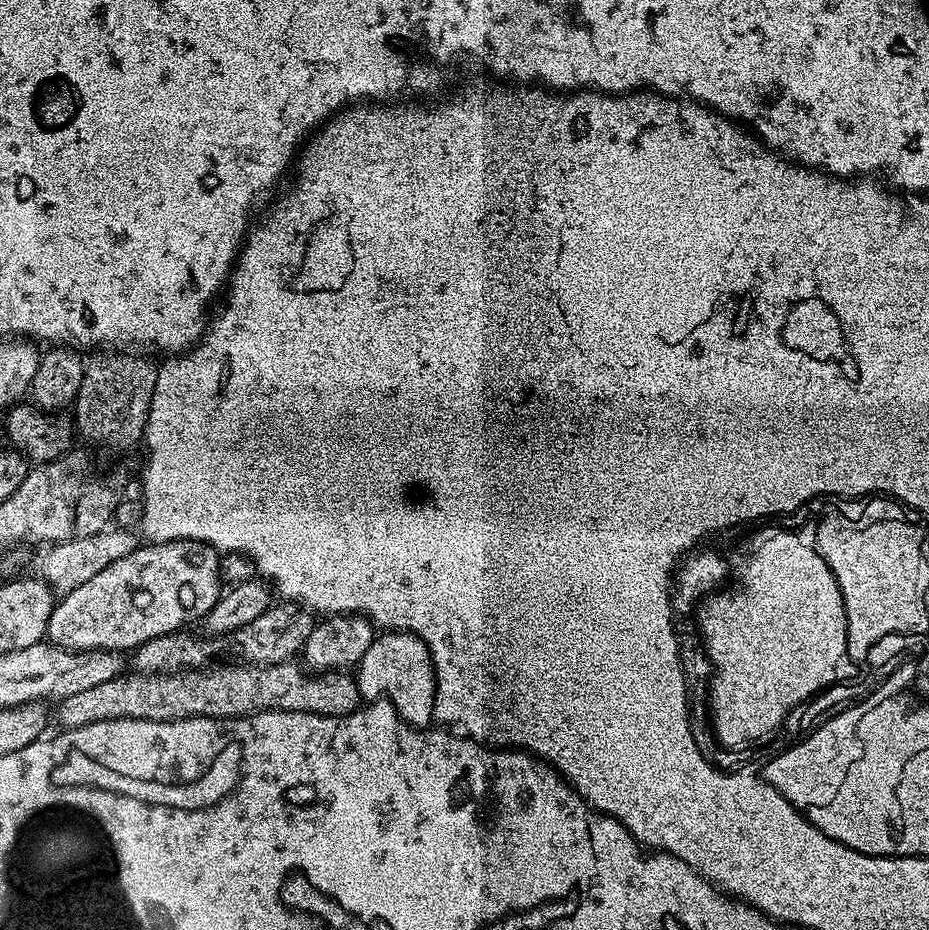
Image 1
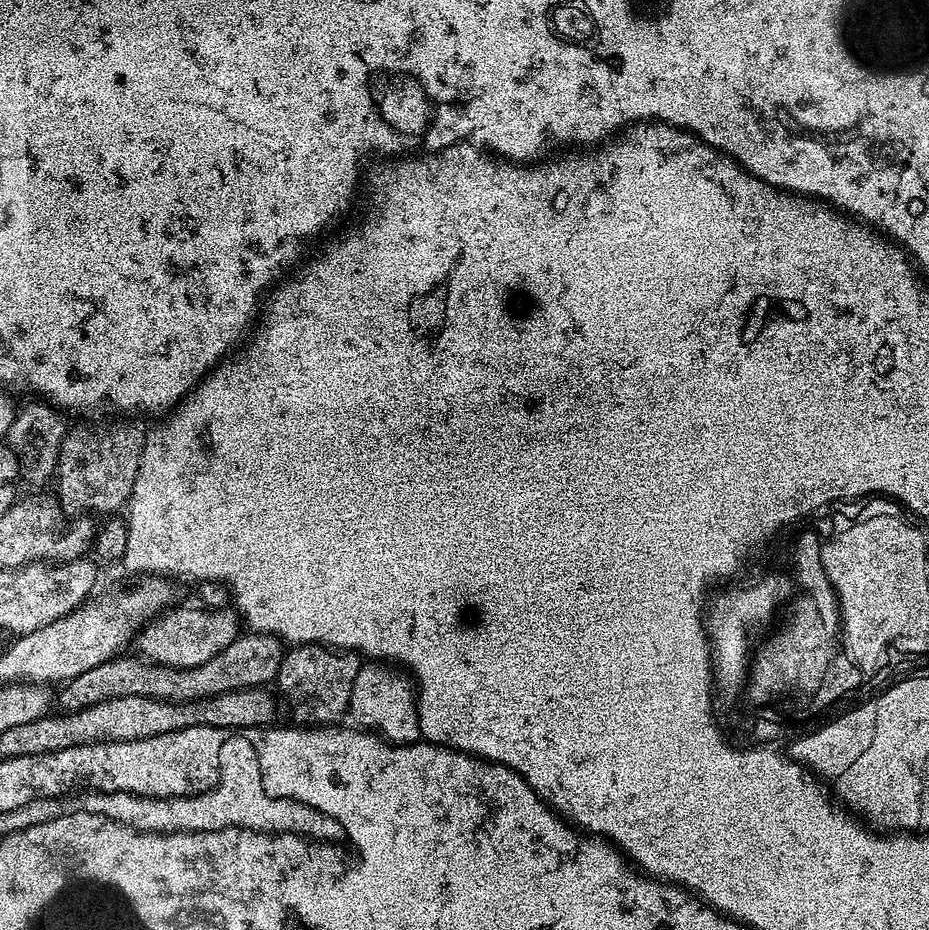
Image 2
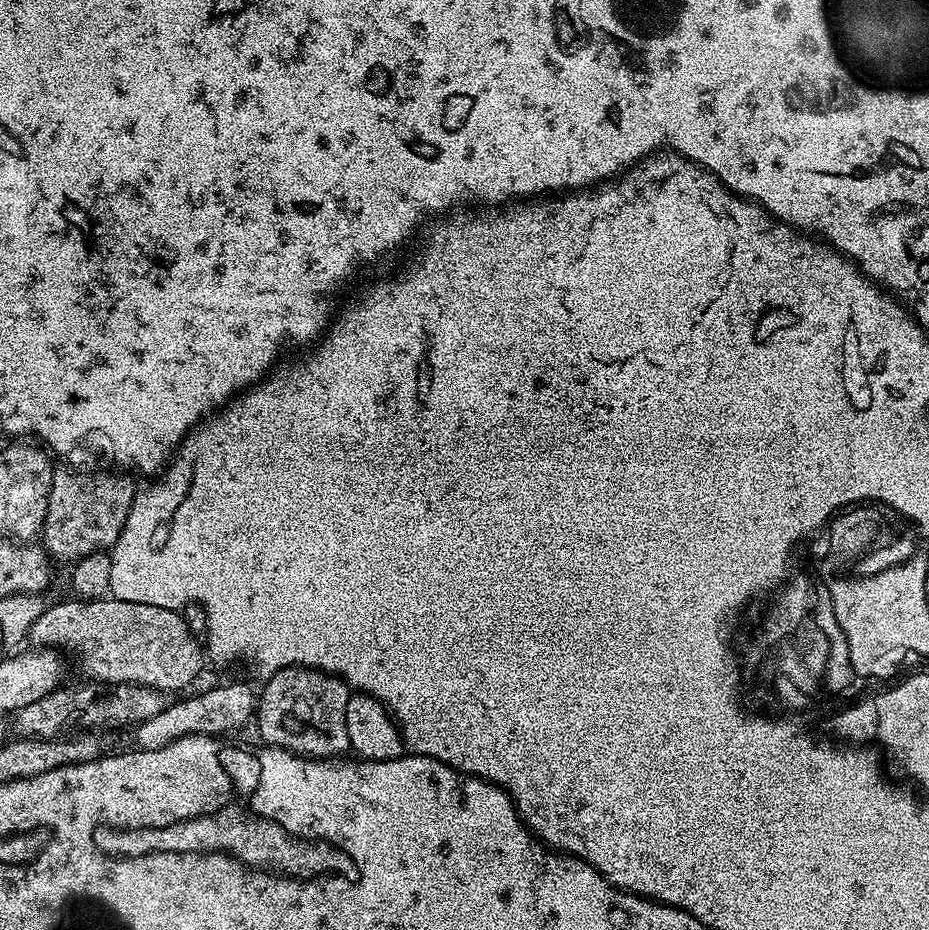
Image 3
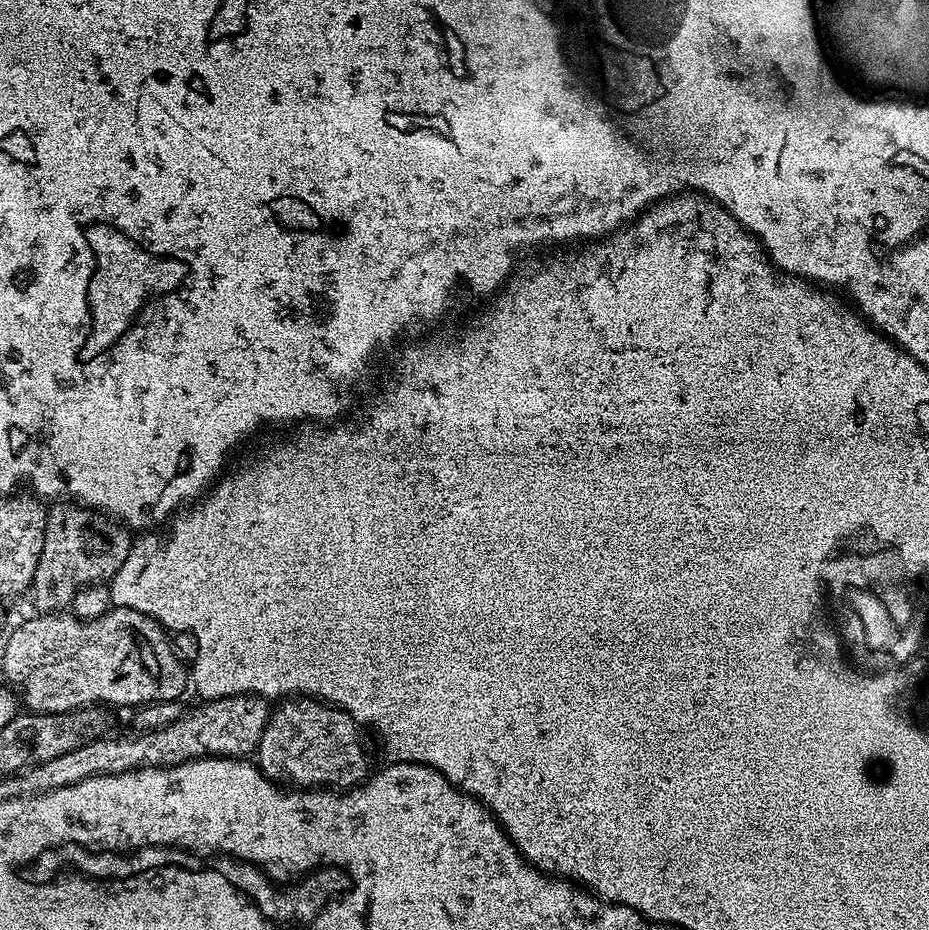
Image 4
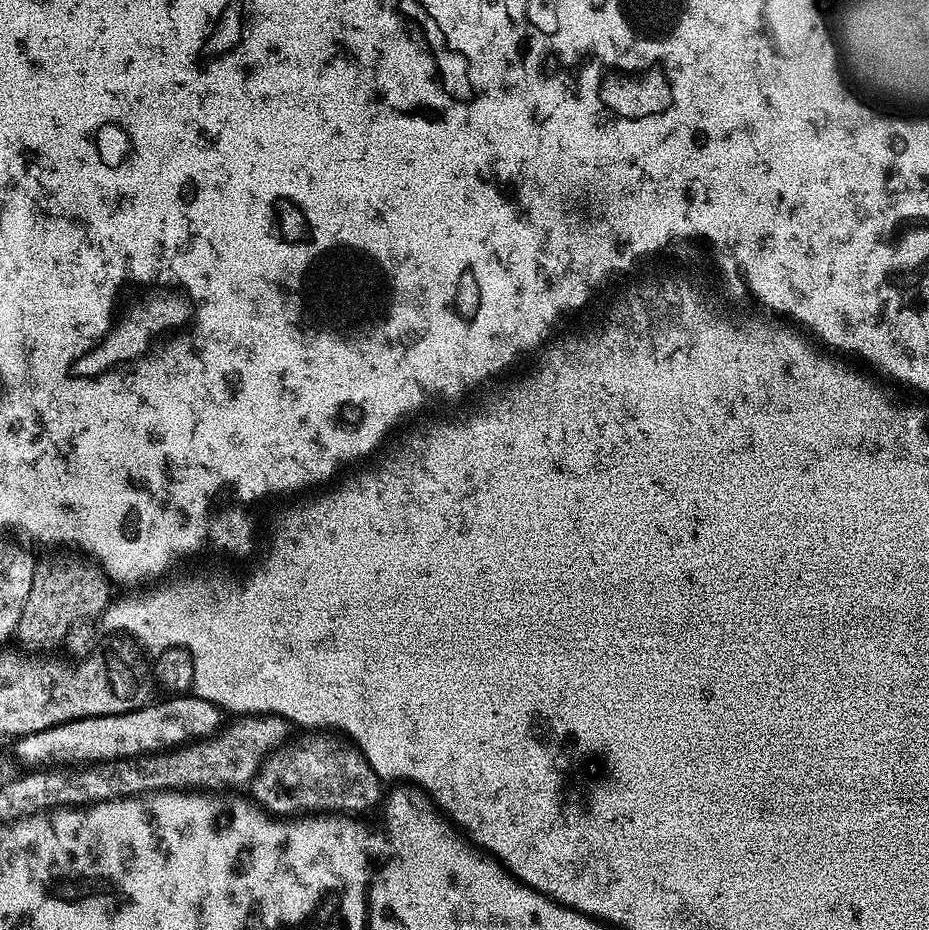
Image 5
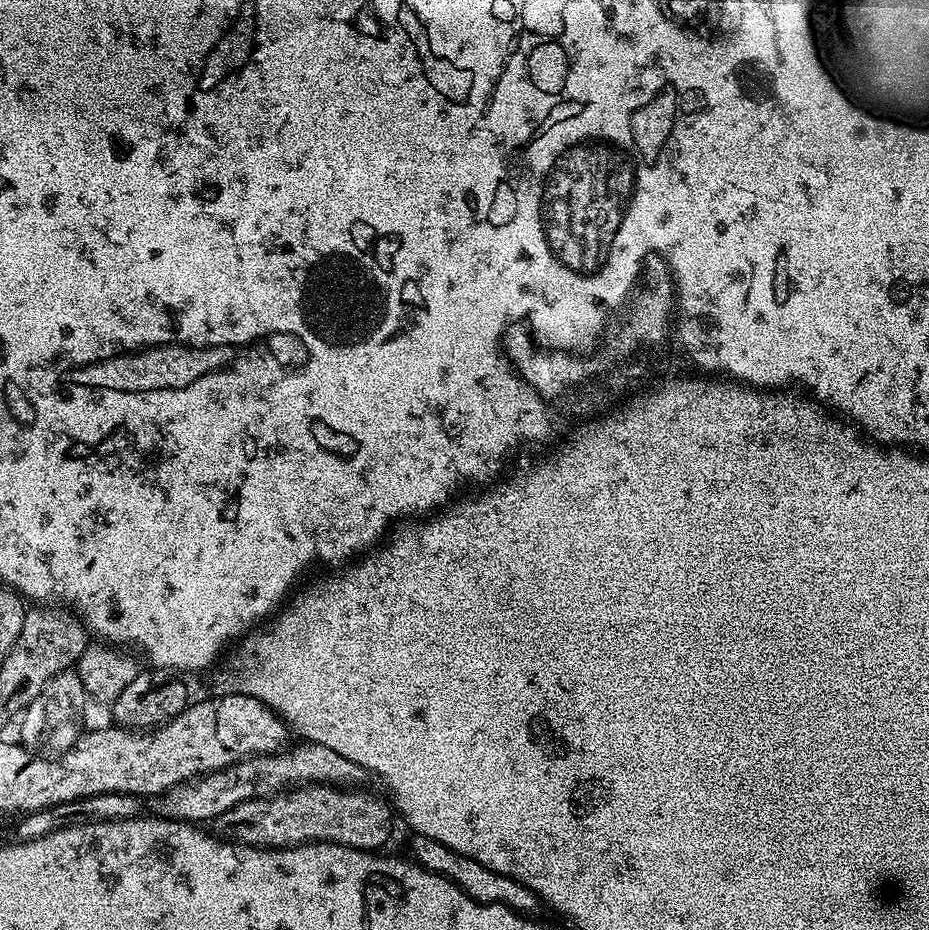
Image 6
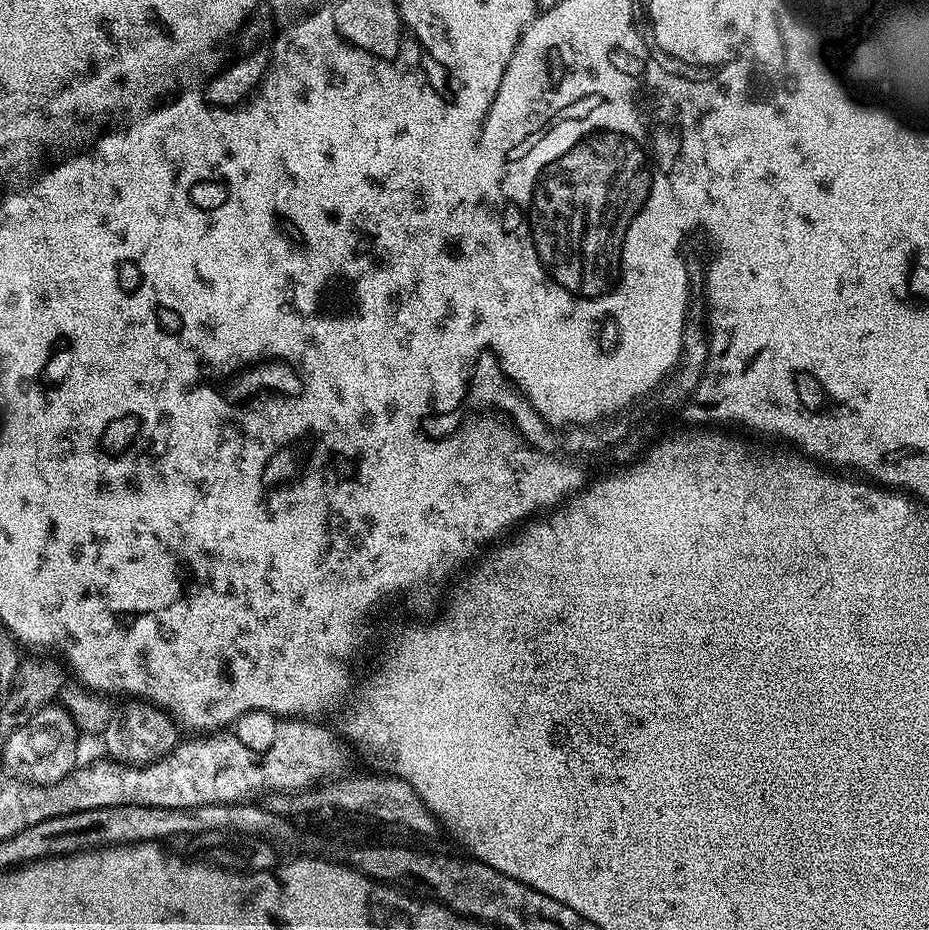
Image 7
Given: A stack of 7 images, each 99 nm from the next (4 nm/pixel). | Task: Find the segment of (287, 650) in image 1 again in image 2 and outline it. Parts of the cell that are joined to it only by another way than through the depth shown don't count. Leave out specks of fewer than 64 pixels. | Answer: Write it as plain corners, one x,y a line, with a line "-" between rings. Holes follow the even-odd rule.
248,630
204,665
193,668
171,668
168,665
151,663
136,654
121,654
113,660
102,662
102,666
94,666
94,670
86,670
78,674
78,678
67,681
59,689
61,692
58,692
58,704
61,704
64,712
76,712
80,708
94,706
110,698
127,696
195,702
207,700
209,696
237,692
243,688
268,686
275,681
285,651
285,645
277,636

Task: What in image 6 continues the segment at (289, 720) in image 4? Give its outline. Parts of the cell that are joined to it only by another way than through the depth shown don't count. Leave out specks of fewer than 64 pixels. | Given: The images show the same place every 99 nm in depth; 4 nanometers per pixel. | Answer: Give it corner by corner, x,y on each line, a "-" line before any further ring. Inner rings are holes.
308,786
292,791
296,792
276,796
272,801
257,798
235,804
211,821
211,831
229,842
254,848
294,848
319,842
345,844
363,852
383,849
380,847
392,836
394,808
380,796
348,786

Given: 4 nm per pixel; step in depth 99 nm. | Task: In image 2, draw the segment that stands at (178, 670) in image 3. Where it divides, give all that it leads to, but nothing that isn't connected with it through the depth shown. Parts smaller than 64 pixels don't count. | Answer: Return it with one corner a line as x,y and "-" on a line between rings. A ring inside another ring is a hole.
177,606
162,612
144,626
137,635
139,653
151,663
171,668
193,668
204,665
230,646
242,632
242,620
233,607
208,609
204,606

